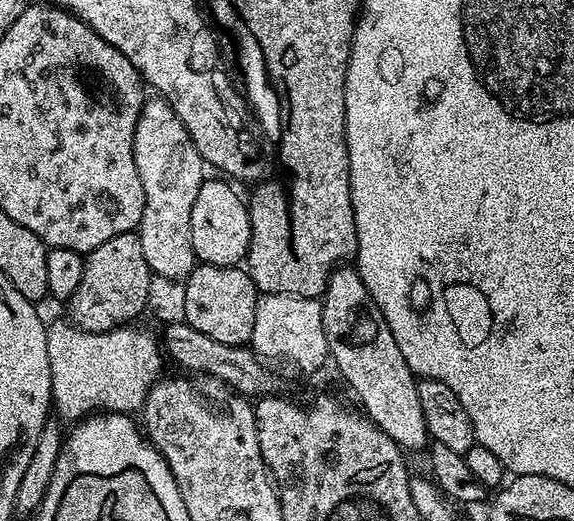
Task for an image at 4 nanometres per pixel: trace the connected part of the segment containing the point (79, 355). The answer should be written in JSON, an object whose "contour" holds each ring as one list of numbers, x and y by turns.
{"contour":[[69,320,54,323,51,321,47,325,48,368,52,376,50,397,53,409,63,423,77,423,98,411,129,415,141,411,142,405,146,402,146,394,153,388,155,382,159,381,163,373,161,370,162,362,164,363,164,351,155,335,153,338,148,331,137,330,136,327,137,325,127,324,116,330,89,334,79,330]]}

